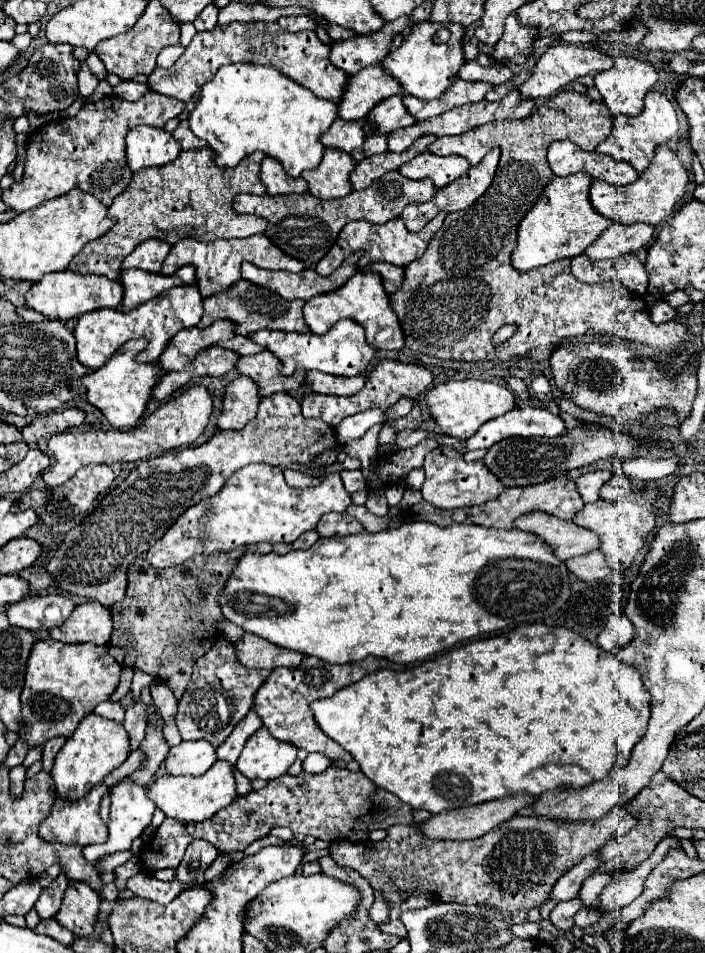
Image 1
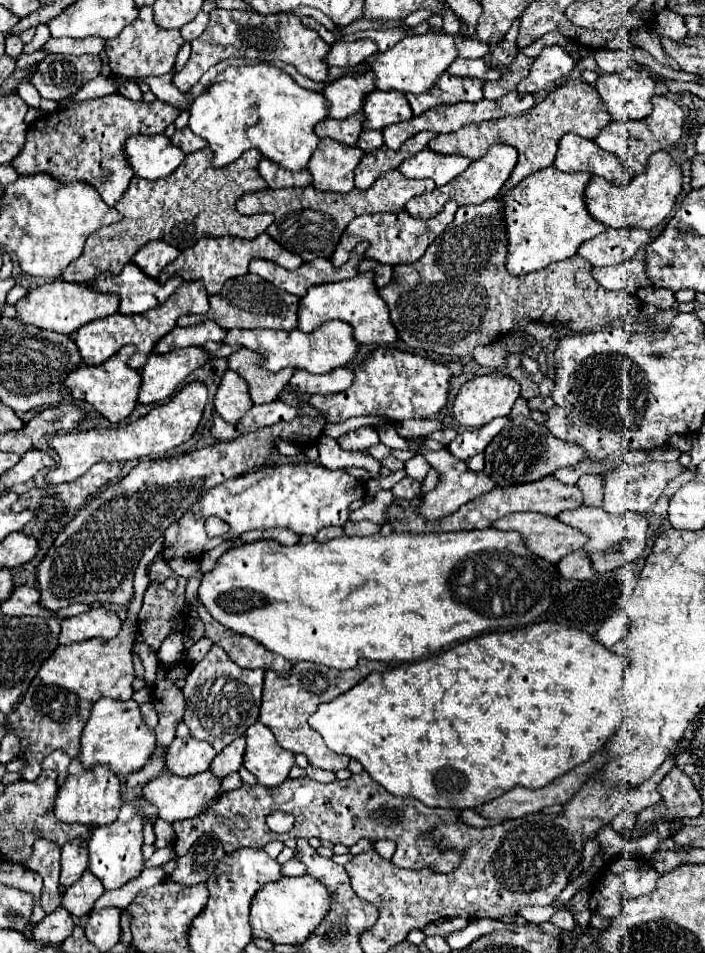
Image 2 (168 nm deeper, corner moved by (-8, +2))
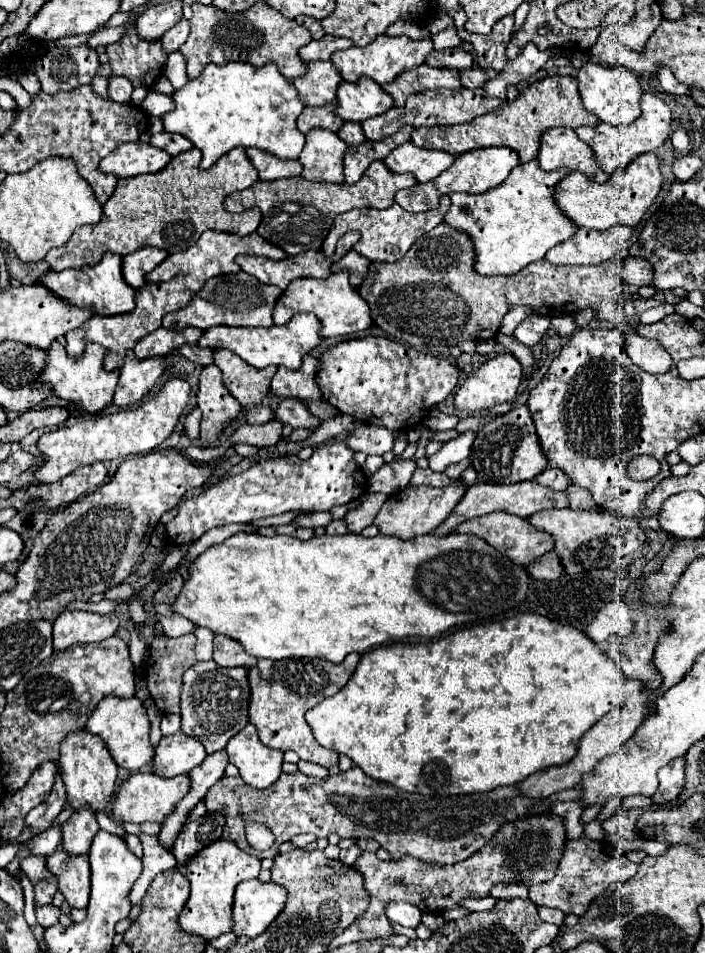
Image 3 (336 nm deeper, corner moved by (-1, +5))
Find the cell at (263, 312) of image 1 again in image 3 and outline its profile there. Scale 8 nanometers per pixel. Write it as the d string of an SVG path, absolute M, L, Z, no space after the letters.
M246 272L216 276L216 278L210 278L198 294L194 294L188 306L166 314L162 318L162 326L174 328L174 330L182 330L188 326L208 330L220 324L224 326L272 326L272 310L280 294L282 290L278 286L260 284L254 276Z

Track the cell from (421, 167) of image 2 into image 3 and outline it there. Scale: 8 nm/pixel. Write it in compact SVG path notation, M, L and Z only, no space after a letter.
M412 142L396 146L386 158L384 164L392 172L410 172L418 182L430 182L434 180L440 172L444 172L450 164L454 162L454 156L442 150L428 150L428 148L418 148Z

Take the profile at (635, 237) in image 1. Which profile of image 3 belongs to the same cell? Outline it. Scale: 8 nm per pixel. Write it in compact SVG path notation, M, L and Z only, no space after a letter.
M614 226L604 232L578 228L572 238L550 248L550 252L546 252L544 258L554 266L602 264L612 260L618 252L622 252L630 236L632 228L628 226Z

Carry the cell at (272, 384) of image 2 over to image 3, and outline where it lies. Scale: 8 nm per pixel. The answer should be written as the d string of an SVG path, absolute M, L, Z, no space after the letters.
M214 350L214 364L222 370L222 382L228 392L244 408L256 406L268 394L270 378L276 374L276 366L254 370L230 350Z

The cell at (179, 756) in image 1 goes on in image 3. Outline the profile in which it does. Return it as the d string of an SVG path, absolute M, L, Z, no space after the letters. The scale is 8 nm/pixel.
M178 732L172 736L162 736L160 744L156 746L156 756L154 756L154 774L162 778L174 778L180 774L188 774L194 766L202 764L206 758L204 746Z

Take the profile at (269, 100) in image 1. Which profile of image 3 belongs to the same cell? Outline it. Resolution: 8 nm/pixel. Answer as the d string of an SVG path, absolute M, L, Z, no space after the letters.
M228 62L224 66L208 64L198 78L188 80L184 88L174 90L172 100L176 104L174 110L162 114L164 130L188 138L202 152L202 162L200 162L202 170L212 168L220 156L224 156L236 146L244 148L254 146L284 160L298 158L304 148L304 134L296 128L296 118L304 110L304 106L292 82L282 78L282 74L278 74L274 64L266 64L262 68L256 68L248 62Z

